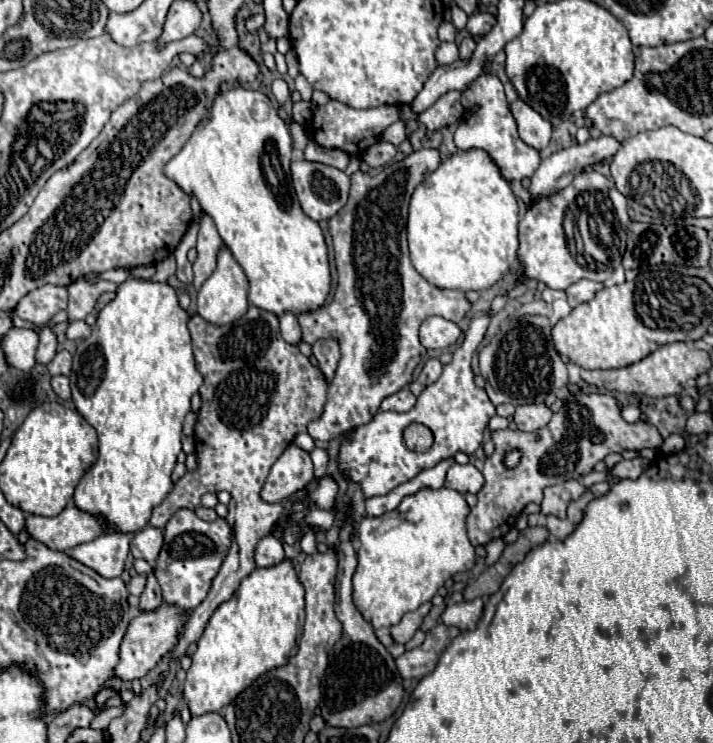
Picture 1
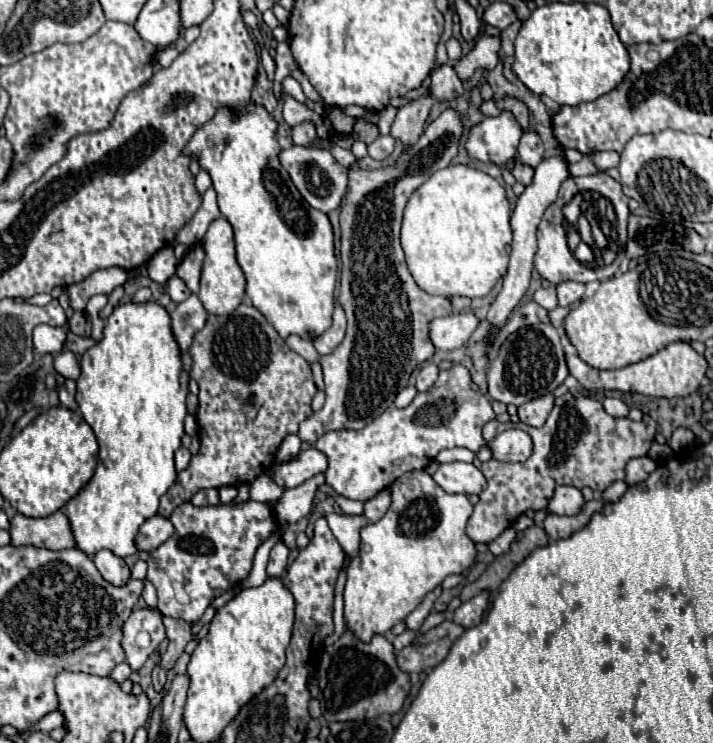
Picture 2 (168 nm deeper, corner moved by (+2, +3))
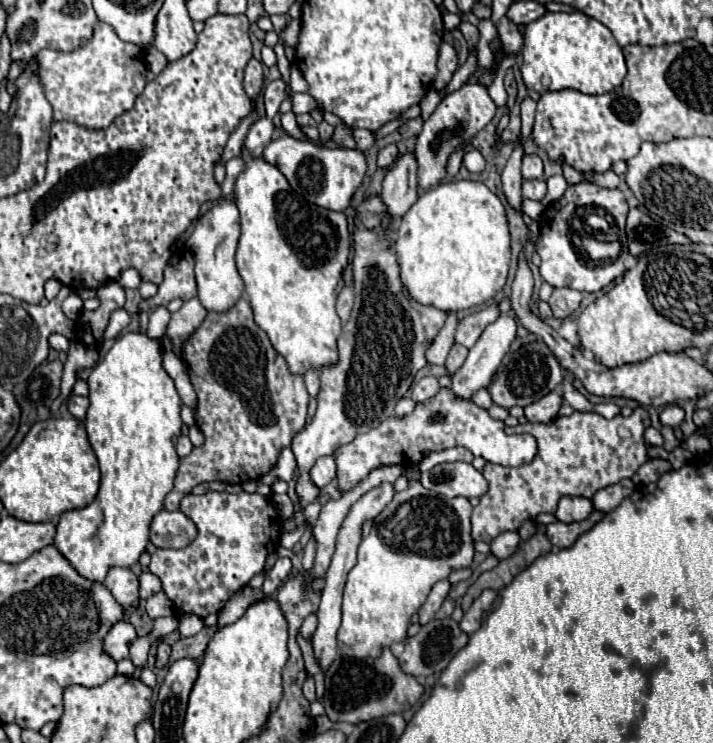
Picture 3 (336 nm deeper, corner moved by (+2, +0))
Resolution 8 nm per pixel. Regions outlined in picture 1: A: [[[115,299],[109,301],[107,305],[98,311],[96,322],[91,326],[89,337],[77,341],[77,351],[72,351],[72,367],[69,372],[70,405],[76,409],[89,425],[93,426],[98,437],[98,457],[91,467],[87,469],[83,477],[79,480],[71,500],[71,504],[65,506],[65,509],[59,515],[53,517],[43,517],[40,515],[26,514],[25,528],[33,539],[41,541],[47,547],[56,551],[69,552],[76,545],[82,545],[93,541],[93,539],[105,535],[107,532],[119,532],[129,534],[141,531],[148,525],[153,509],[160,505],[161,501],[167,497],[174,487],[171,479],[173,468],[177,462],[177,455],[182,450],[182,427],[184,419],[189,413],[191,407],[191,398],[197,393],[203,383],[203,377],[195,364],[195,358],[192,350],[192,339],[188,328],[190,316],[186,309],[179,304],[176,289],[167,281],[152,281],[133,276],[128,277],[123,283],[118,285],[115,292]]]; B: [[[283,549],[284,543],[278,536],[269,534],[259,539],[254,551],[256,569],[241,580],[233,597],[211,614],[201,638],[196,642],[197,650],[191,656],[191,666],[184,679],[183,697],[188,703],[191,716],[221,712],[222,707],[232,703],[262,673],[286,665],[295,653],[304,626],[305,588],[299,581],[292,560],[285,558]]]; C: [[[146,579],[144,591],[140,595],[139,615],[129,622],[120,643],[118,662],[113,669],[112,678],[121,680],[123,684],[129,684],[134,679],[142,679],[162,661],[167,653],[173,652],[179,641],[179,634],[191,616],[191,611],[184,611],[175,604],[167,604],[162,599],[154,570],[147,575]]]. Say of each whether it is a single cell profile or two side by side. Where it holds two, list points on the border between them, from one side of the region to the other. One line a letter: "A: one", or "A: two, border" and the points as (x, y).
A: two, border (71, 503), (82, 510), (99, 514), (113, 530)
B: two, border (284, 558), (270, 566), (256, 567)
C: two, border (163, 599), (154, 608), (140, 610)

